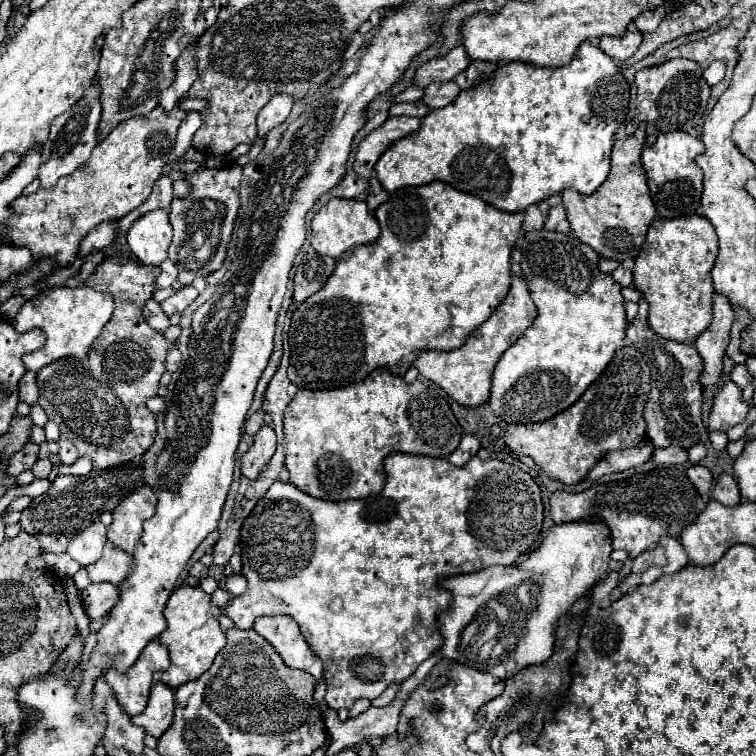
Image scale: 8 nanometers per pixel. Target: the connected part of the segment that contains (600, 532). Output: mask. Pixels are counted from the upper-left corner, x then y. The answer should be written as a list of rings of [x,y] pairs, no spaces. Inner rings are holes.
[[[586,521],[578,525],[554,525],[542,539],[540,547],[522,565],[494,565],[478,573],[444,579],[444,587],[454,593],[454,601],[452,607],[438,617],[440,633],[444,635],[444,645],[440,647],[442,655],[498,679],[510,679],[530,665],[542,665],[554,655],[558,621],[566,617],[572,605],[602,579],[610,563],[610,553],[612,545],[602,525],[586,525]]]

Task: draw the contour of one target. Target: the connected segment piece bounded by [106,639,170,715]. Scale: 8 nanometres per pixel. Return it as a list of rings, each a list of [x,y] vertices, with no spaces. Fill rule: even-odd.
[[[150,641],[138,661],[126,671],[116,673],[116,669],[110,669],[106,673],[106,683],[114,689],[118,703],[126,709],[128,715],[138,715],[144,711],[148,693],[152,687],[152,675],[156,671],[164,671],[170,667],[170,653],[168,647],[158,645],[158,641]]]

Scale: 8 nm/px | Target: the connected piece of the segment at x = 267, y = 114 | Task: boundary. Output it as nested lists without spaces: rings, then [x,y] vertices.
[[[278,95],[278,97],[272,97],[268,101],[268,105],[258,113],[258,121],[256,121],[258,123],[258,137],[260,139],[266,139],[266,135],[274,127],[282,125],[288,119],[292,103],[294,101],[290,101],[290,97],[286,97],[286,95]]]

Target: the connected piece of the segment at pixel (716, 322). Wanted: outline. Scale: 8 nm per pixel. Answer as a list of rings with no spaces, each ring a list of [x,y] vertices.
[[[714,293],[714,319],[712,325],[696,339],[694,347],[702,359],[702,375],[700,375],[700,383],[702,383],[702,409],[704,415],[708,413],[708,401],[712,399],[716,385],[720,385],[722,381],[722,359],[724,359],[724,351],[728,345],[728,333],[730,327],[734,323],[734,311],[730,307],[730,303]]]

